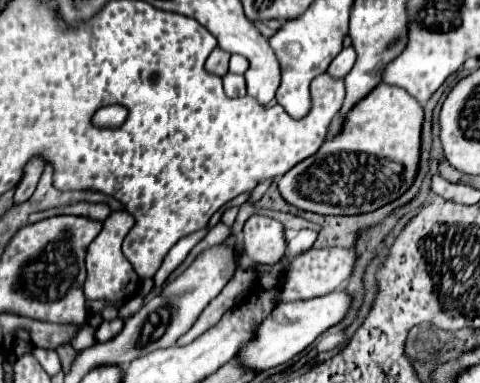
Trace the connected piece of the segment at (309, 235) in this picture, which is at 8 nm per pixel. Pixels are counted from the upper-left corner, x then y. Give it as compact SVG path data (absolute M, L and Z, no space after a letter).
M301 229L299 235L289 243L289 253L287 255L299 255L303 251L307 251L317 239L317 231L315 229Z

